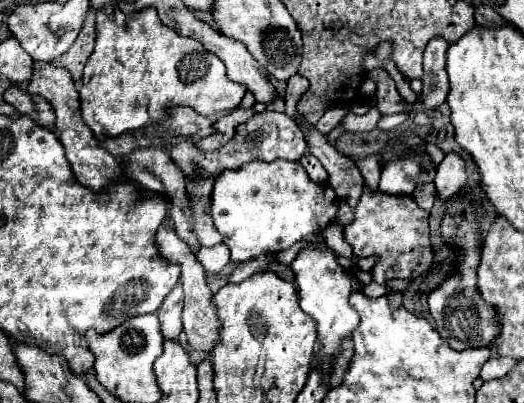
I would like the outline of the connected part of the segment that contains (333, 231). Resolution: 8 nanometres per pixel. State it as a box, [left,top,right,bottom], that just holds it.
[322,222,354,258]

